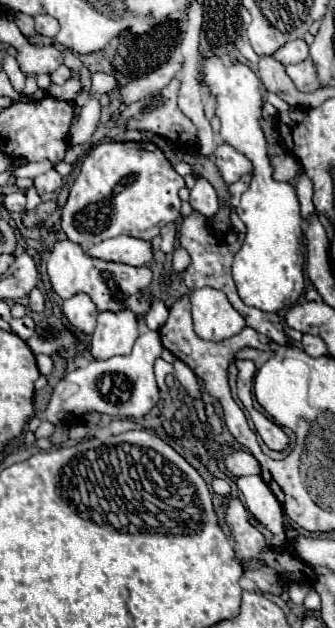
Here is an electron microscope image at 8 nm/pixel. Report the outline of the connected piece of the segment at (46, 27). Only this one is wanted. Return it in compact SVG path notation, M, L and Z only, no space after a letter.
M35 16L35 30L43 36L49 36L49 38L55 38L57 32L59 32L59 24L55 18L51 16Z

